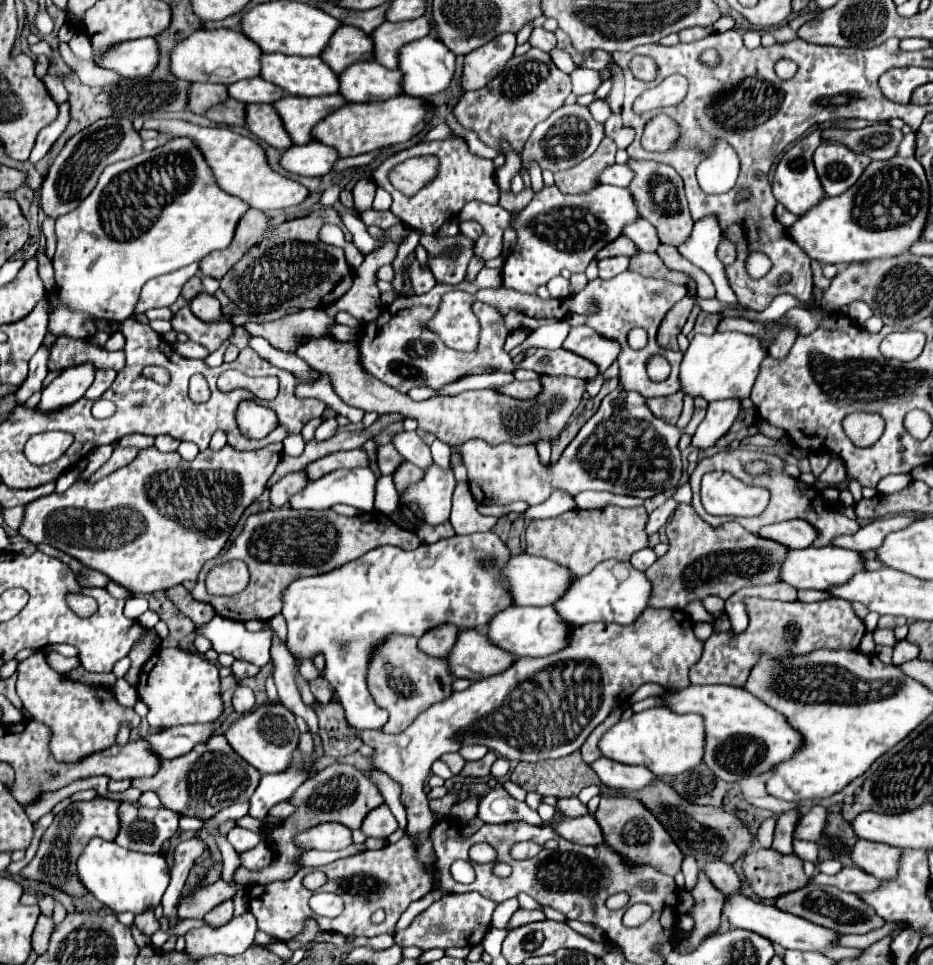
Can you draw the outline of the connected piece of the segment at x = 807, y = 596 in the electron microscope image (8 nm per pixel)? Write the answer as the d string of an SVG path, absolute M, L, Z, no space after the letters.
M798 591L798 601L824 601L824 599L830 599L830 593L826 591Z

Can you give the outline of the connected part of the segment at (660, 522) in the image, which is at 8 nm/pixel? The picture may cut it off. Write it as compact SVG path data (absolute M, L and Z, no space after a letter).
M670 499L670 501L666 501L662 507L658 507L656 511L652 511L650 517L648 517L648 523L646 523L646 533L652 535L652 533L660 531L660 529L666 525L666 521L670 519L672 511L676 509L676 505L678 505L678 503L676 503L674 499Z

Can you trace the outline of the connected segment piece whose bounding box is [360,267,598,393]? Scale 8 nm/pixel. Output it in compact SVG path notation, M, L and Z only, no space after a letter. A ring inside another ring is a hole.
M484 267L474 281L462 281L458 285L436 285L430 289L426 295L414 295L414 297L398 297L392 305L382 309L380 319L372 321L364 327L364 333L360 337L360 357L364 369L380 379L382 383L398 389L400 393L408 393L414 387L430 387L430 389L442 389L444 385L456 383L462 377L470 375L476 367L488 367L492 371L504 371L504 373L514 373L518 369L532 369L542 375L570 375L578 379L592 379L598 375L598 367L592 361L586 361L584 357L578 357L576 353L568 353L566 349L546 350L538 349L537 352L524 359L522 363L514 363L510 355L504 351L504 341L506 341L506 325L502 313L490 305L476 301L472 305L476 317L482 323L482 337L480 337L480 347L474 353L462 353L454 351L446 345L442 345L438 335L428 335L426 327L422 327L422 321L430 321L430 317L438 311L438 305L442 297L452 291L452 289L466 289L466 291L480 291L480 289L500 289L502 287L502 275L500 269L488 269ZM540 357L550 357L548 365L542 365L538 359Z

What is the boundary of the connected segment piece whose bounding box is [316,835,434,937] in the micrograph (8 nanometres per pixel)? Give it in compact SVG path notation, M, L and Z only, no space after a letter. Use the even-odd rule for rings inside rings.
M404 835L398 843L386 845L378 851L362 851L352 857L338 859L334 863L316 867L328 875L328 883L322 885L316 891L336 891L344 897L344 913L340 913L334 919L328 917L316 917L320 927L324 931L336 931L342 935L364 935L364 937L376 937L380 933L394 933L394 925L398 917L406 911L406 907L424 897L432 885L434 879L430 873L416 861L416 849L408 835ZM378 909L384 909L386 919L384 923L372 923L372 913Z

